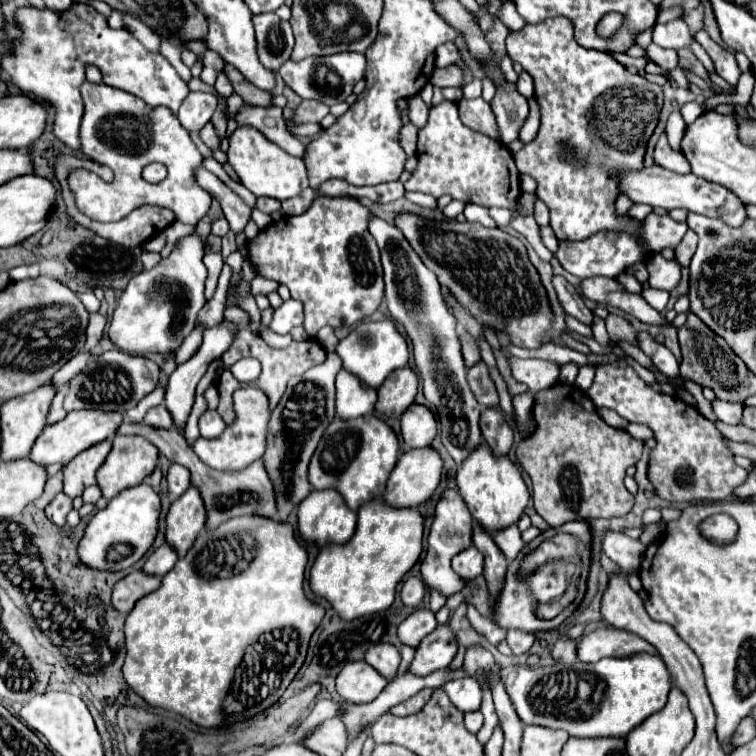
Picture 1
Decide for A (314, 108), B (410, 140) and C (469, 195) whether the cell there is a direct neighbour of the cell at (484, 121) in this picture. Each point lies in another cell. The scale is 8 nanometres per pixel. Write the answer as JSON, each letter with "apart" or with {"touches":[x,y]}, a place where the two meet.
{"A":"apart","B":"apart","C":{"touches":[472,128]}}

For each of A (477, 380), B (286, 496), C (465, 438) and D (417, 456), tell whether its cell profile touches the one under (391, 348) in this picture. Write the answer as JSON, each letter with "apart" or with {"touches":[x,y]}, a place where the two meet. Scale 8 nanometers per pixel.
{"A":"apart","B":{"touches":[339,358]},"C":{"touches":[407,340]},"D":"apart"}

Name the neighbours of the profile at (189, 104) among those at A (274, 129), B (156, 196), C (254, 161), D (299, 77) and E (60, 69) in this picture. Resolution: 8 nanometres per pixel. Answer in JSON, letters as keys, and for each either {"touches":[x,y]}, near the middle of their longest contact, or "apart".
{"A":"apart","B":{"touches":[180,123]},"C":"apart","D":"apart","E":{"touches":[182,103]}}

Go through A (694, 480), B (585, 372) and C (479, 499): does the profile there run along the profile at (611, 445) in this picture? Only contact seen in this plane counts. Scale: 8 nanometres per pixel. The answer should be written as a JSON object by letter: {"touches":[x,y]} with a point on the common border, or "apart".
{"A":{"touches":[591,400]},"B":{"touches":[579,388]},"C":{"touches":[520,467]}}

